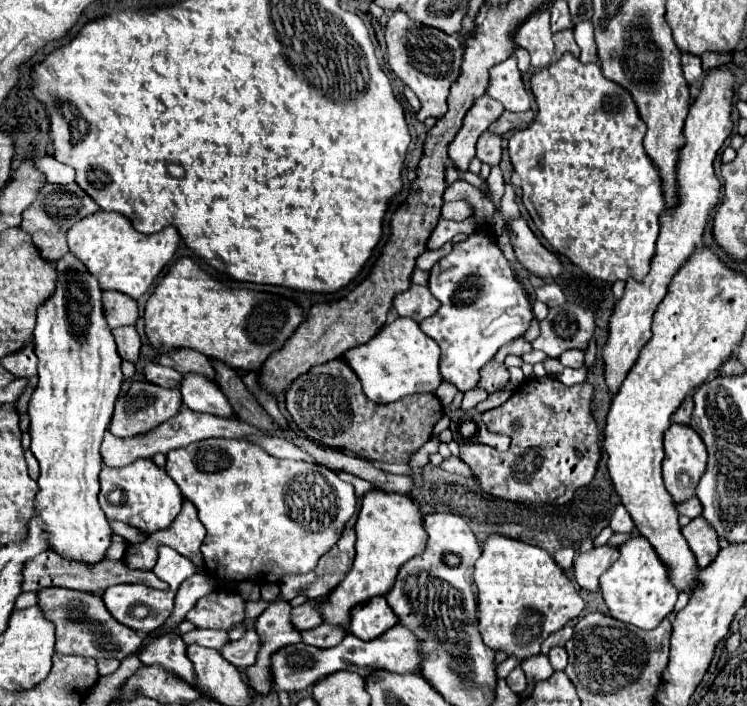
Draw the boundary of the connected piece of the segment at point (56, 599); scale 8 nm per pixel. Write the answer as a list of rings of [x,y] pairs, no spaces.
[[[40,589],[38,607],[44,617],[56,627],[56,653],[80,655],[80,657],[116,657],[124,659],[128,653],[136,651],[144,635],[120,625],[106,609],[100,595],[76,589]]]

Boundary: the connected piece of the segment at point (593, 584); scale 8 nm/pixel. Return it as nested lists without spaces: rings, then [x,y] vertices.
[[[606,545],[590,549],[588,553],[580,555],[574,561],[576,583],[586,591],[598,591],[600,575],[616,561],[616,557],[618,557],[618,549],[612,549]]]

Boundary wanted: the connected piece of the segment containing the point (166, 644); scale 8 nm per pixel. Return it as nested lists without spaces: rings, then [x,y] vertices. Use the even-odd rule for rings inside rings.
[[[170,631],[146,645],[146,649],[140,653],[140,661],[144,665],[160,665],[168,673],[174,673],[188,685],[196,687],[196,673],[192,671],[192,661],[186,655],[186,643],[176,631]]]

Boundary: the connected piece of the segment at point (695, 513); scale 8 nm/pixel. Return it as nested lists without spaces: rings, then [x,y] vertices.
[[[692,497],[690,501],[678,503],[678,505],[676,505],[676,509],[678,509],[678,513],[680,513],[680,515],[686,515],[686,517],[690,517],[690,519],[694,519],[694,517],[700,517],[700,515],[702,515],[702,507],[700,507],[700,501],[698,501],[696,497]]]

